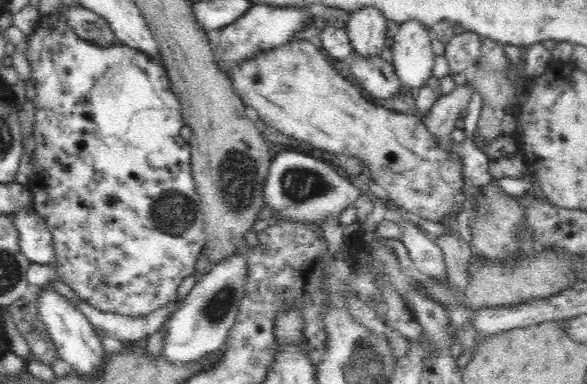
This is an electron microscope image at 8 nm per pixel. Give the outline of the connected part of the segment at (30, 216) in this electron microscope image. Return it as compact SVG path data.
M35 210L20 212L16 225L20 232L20 248L24 256L38 265L55 265L56 248L54 234L50 231L45 217Z

